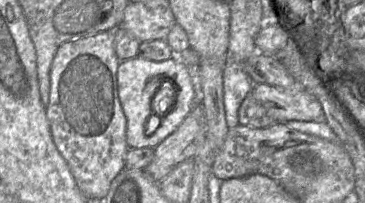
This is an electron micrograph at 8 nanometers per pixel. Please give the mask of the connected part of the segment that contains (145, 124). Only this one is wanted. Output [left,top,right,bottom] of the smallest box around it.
[117,56,199,149]

